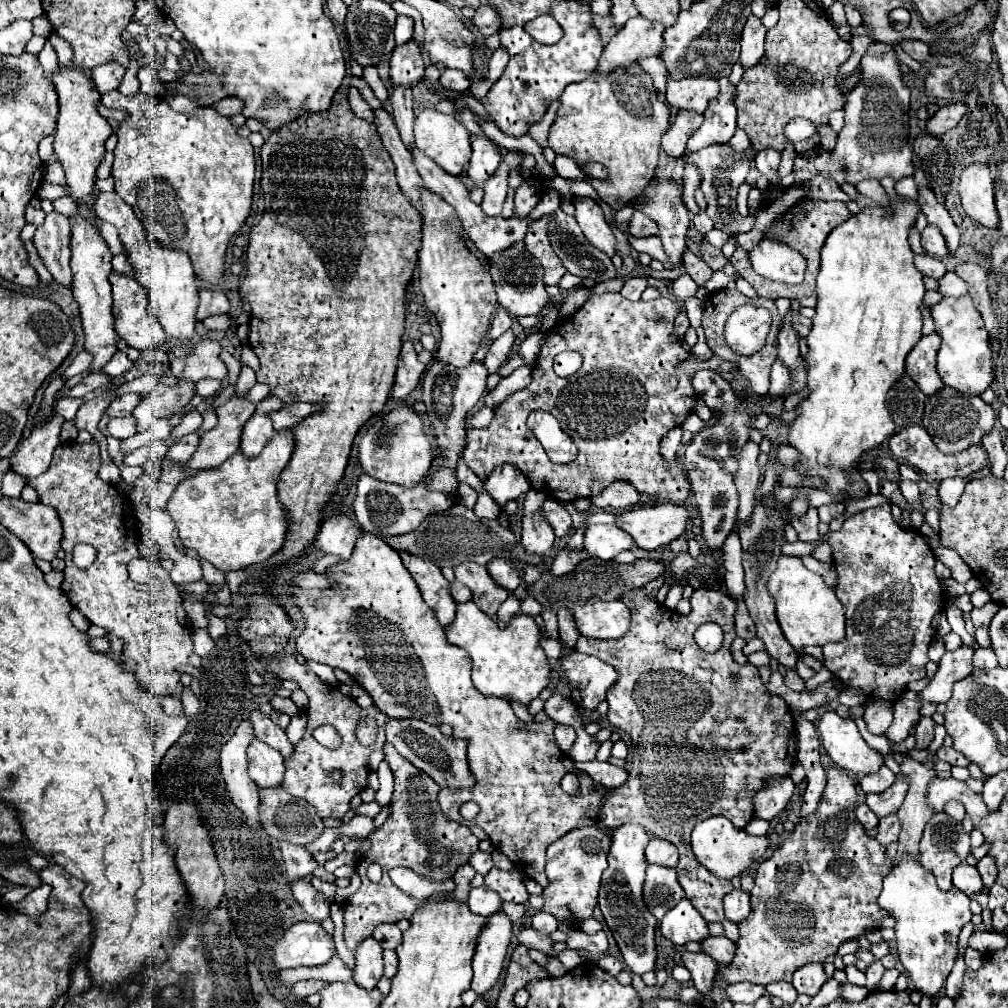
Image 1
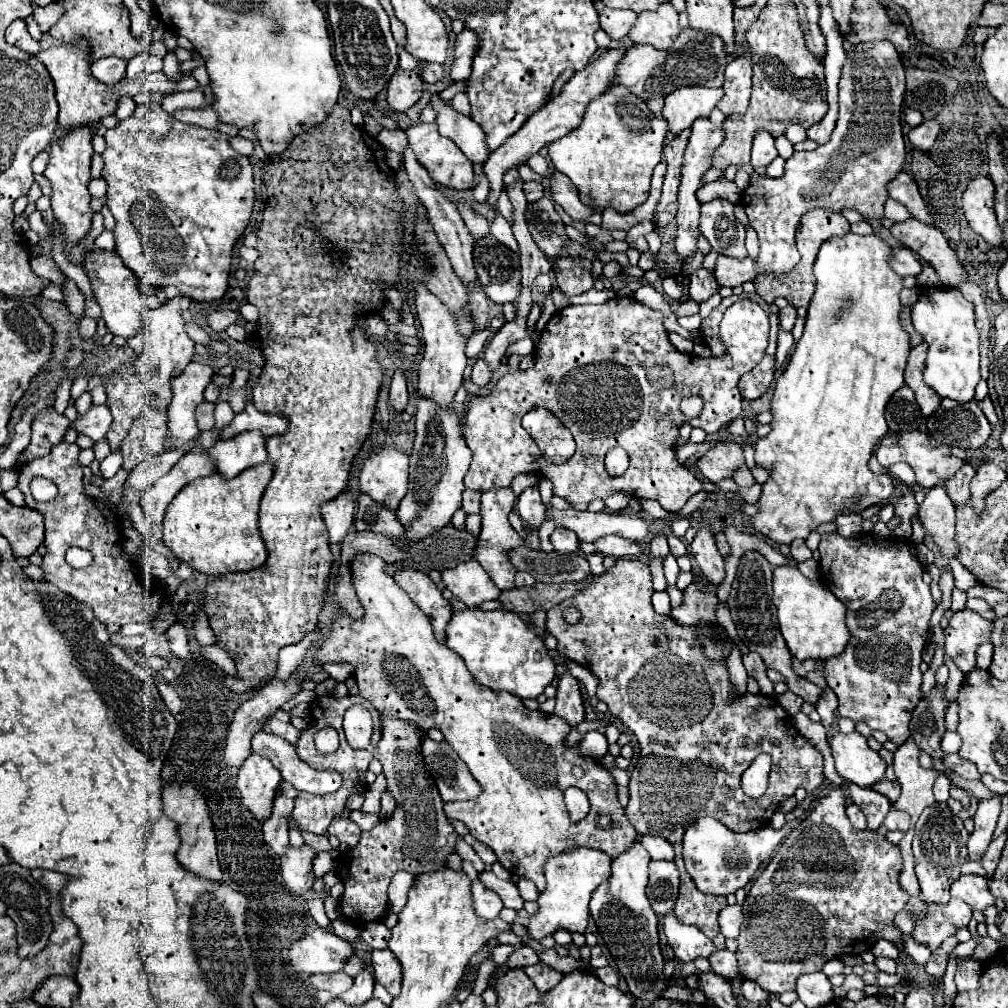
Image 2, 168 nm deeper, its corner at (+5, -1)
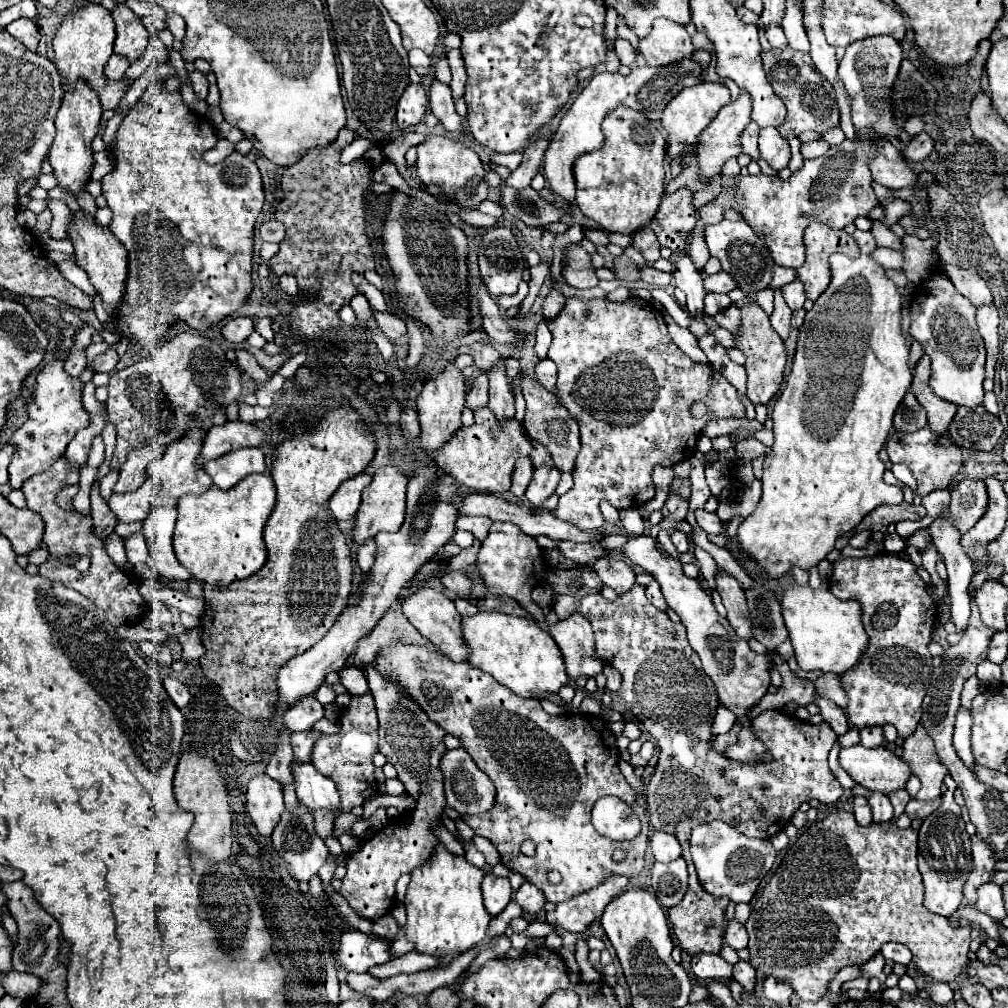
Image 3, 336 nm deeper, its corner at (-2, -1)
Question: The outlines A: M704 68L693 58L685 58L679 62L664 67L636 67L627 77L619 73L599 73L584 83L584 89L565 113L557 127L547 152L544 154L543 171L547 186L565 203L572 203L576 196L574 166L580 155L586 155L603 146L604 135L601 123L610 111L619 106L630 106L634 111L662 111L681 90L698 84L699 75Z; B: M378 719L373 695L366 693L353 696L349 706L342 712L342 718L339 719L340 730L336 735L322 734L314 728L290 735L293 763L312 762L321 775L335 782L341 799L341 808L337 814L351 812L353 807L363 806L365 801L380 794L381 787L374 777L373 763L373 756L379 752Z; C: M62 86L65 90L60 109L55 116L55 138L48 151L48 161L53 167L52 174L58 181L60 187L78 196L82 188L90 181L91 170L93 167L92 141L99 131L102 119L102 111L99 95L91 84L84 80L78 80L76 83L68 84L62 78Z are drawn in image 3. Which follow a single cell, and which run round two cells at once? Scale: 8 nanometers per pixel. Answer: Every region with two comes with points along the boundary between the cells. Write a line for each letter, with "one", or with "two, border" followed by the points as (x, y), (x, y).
A: one
B: two, border (322, 734), (313, 744), (311, 752), (312, 761)
C: one

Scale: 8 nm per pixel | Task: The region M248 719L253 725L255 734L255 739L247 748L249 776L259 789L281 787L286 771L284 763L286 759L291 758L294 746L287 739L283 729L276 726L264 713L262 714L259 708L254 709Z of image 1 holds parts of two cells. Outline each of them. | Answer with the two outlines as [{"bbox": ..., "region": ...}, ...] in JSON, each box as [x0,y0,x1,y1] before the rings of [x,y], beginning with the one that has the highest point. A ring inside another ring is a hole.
[{"bbox":[248,709,294,758],"region":[[[254,709],[248,716],[254,728],[254,734],[261,742],[268,744],[274,750],[277,750],[284,758],[291,758],[294,752],[294,746],[287,739],[283,729],[276,726],[268,716],[262,714],[258,709]]]},{"bbox":[247,737,286,789],"region":[[[257,737],[247,748],[248,773],[259,789],[281,787],[286,768],[286,758]]]}]

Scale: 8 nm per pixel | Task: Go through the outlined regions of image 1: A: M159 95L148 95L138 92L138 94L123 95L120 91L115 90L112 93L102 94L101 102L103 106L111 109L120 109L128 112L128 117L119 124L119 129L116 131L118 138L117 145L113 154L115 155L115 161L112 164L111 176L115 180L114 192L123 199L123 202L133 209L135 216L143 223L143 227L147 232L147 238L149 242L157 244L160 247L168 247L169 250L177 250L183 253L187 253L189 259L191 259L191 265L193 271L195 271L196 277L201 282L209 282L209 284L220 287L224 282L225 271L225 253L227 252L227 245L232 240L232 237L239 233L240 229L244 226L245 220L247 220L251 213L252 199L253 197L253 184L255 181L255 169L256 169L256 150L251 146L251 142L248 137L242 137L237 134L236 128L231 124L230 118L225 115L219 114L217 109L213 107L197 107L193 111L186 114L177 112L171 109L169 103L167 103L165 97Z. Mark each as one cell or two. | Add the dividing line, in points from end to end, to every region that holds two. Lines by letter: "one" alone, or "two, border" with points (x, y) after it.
A: one

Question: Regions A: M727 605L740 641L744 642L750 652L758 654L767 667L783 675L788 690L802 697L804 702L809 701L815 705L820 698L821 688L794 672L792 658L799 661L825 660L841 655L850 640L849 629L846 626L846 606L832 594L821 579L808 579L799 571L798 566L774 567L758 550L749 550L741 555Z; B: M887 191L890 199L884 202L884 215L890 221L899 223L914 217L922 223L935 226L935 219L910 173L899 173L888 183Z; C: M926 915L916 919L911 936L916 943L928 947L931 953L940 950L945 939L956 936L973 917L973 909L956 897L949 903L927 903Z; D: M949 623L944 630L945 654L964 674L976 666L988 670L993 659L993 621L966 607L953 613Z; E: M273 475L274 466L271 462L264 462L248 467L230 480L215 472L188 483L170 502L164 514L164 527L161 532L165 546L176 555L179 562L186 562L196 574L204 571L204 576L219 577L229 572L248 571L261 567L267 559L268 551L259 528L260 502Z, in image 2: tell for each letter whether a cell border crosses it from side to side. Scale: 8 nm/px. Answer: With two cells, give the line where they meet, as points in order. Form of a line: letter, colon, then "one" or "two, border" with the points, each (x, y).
A: two, border (775, 567), (772, 570), (771, 598), (781, 637), (793, 656)
B: two, border (890, 199), (899, 201), (912, 216)
C: one
D: two, border (990, 642), (983, 642), (975, 650), (975, 663), (977, 665)
E: one

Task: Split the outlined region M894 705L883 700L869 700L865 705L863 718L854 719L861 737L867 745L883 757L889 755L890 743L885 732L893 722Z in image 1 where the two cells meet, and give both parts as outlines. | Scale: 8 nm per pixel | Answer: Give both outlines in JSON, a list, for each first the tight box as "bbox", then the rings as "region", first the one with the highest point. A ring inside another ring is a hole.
[{"bbox":[862,700,894,736],"region":[[[869,700],[865,705],[862,720],[867,725],[870,734],[884,736],[893,722],[894,705],[883,700]]]},{"bbox":[854,718,890,757],"region":[[[862,718],[854,719],[855,725],[861,734],[861,737],[867,742],[867,745],[878,753],[881,753],[883,757],[889,755],[890,752],[890,743],[889,739],[885,736],[876,736],[874,734],[870,734],[867,725],[862,720]]]}]

